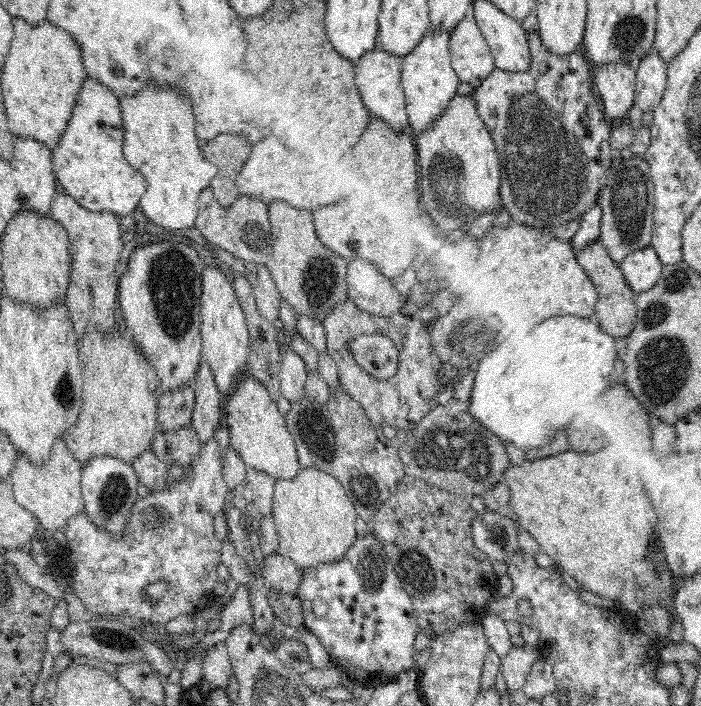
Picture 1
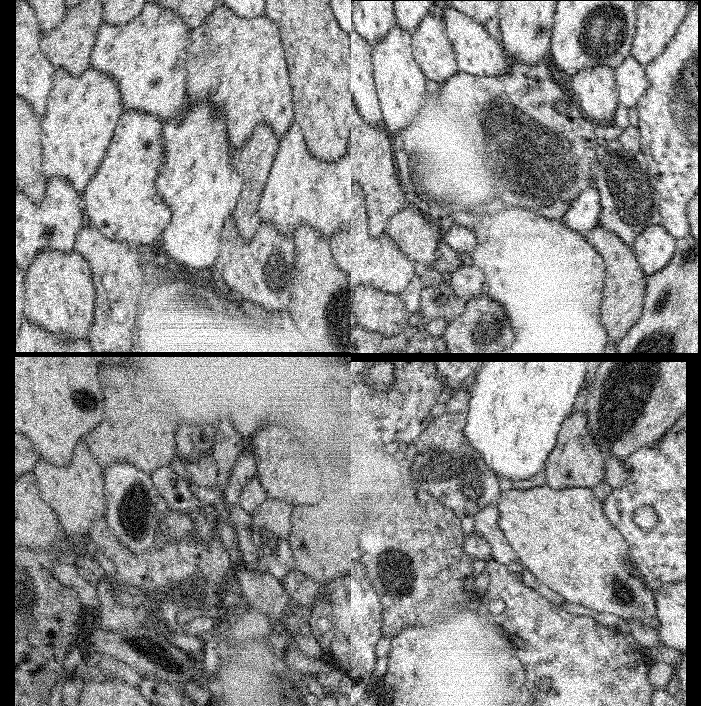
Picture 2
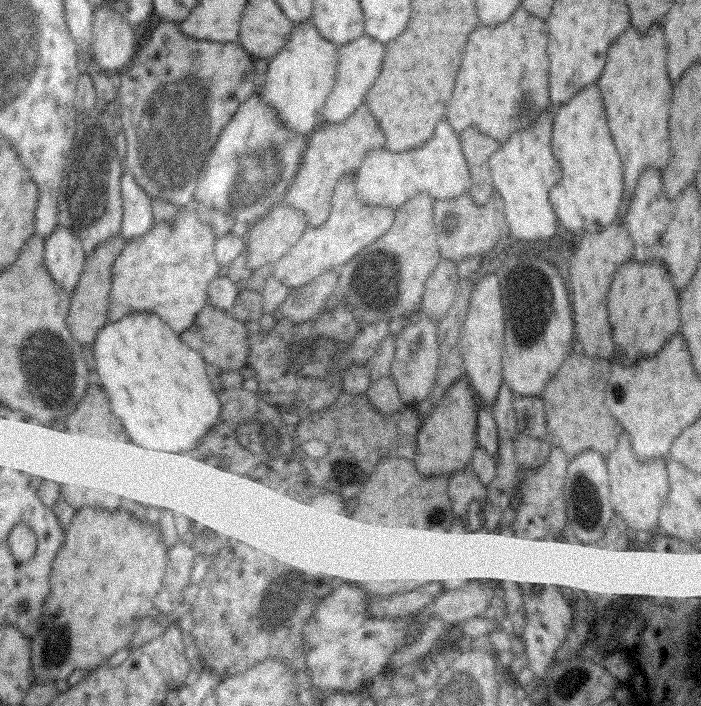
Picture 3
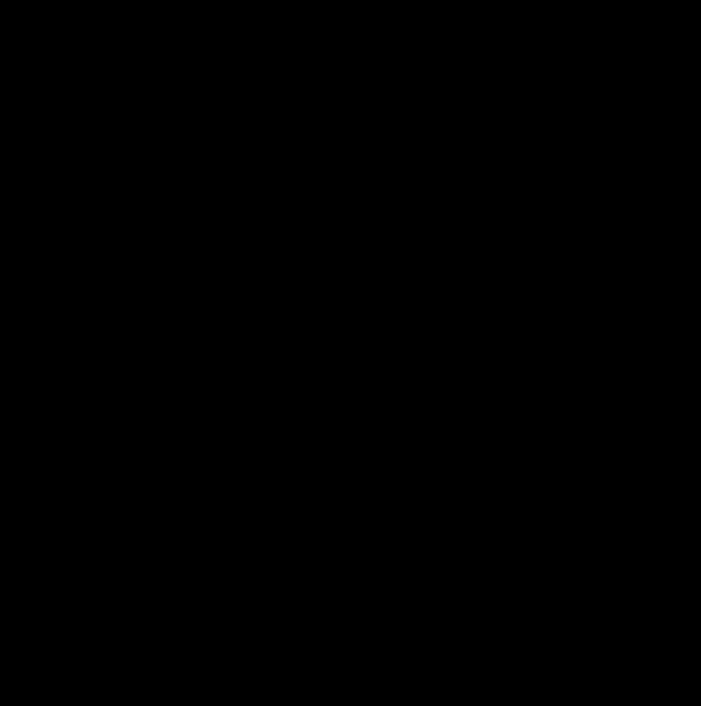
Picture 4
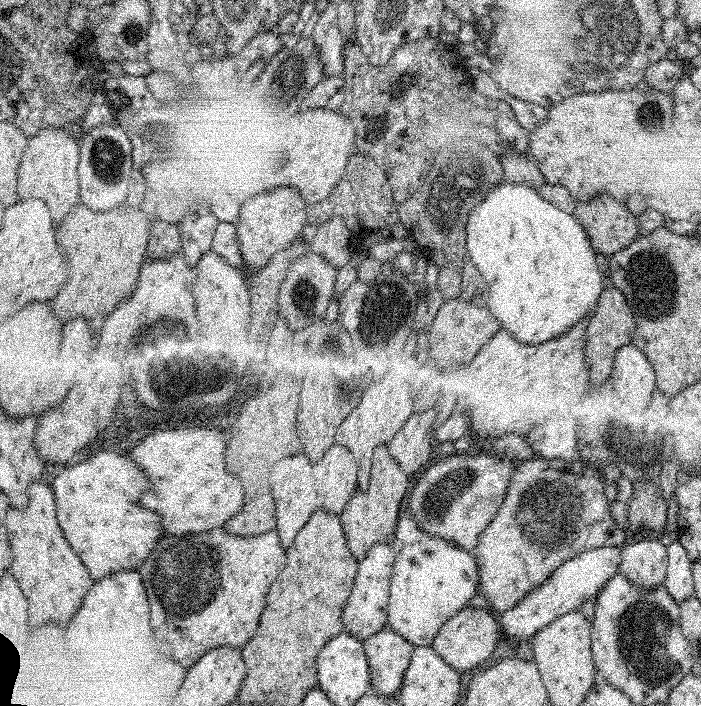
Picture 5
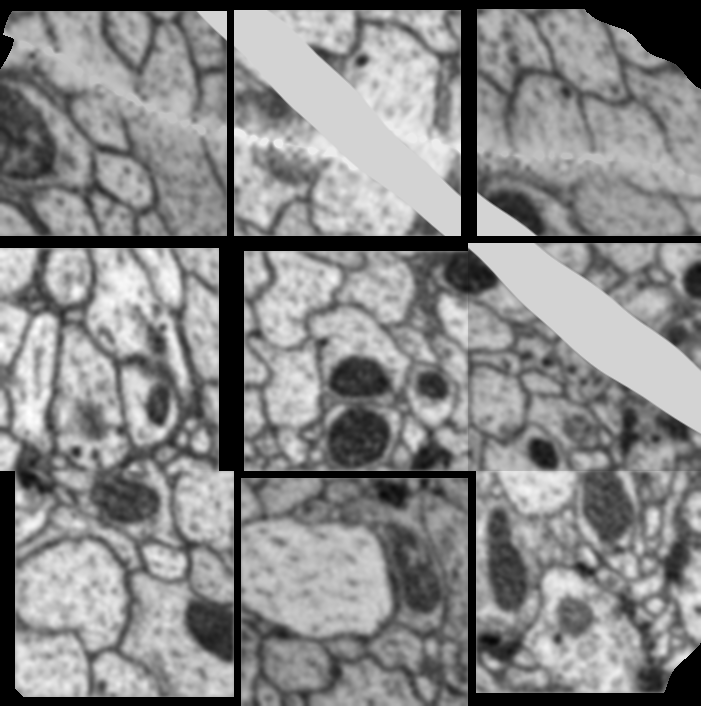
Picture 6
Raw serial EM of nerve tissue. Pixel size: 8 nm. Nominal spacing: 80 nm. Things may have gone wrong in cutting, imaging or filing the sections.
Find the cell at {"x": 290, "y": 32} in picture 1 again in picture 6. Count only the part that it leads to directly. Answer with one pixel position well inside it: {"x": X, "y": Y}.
{"x": 195, "y": 208}

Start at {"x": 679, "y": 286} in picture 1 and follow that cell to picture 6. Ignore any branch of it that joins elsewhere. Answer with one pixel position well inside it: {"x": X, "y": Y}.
{"x": 195, "y": 650}

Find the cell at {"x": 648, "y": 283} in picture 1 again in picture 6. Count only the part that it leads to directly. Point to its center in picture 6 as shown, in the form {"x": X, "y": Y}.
{"x": 168, "y": 563}

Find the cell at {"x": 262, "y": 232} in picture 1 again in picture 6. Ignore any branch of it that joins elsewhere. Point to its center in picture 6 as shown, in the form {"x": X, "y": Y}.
{"x": 382, "y": 286}

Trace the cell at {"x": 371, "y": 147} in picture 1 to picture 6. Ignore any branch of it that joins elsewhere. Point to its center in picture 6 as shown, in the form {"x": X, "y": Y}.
{"x": 204, "y": 319}

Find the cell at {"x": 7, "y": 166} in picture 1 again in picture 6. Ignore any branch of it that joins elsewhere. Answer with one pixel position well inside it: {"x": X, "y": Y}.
{"x": 505, "y": 40}

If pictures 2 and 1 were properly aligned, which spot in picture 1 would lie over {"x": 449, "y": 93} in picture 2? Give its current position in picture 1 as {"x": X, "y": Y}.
{"x": 484, "y": 99}

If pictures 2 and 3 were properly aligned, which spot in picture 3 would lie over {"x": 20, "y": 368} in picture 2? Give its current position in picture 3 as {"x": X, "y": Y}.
{"x": 682, "y": 360}

